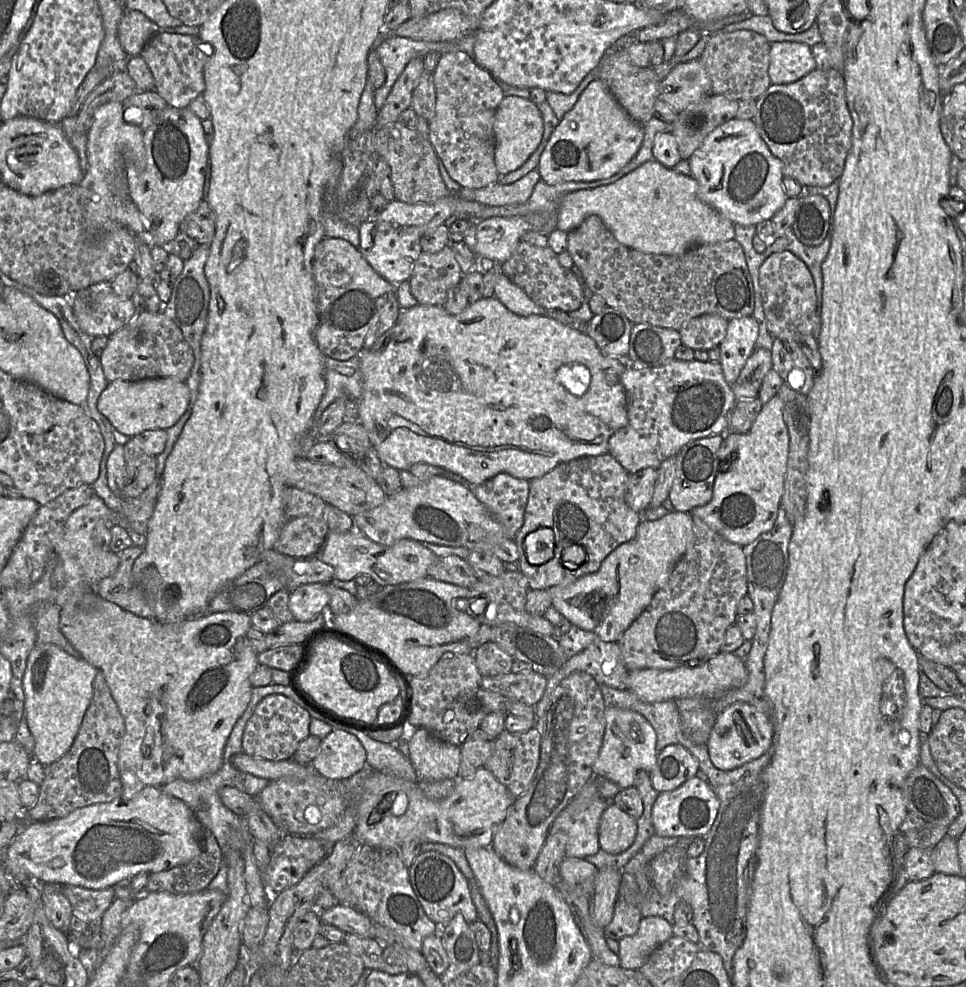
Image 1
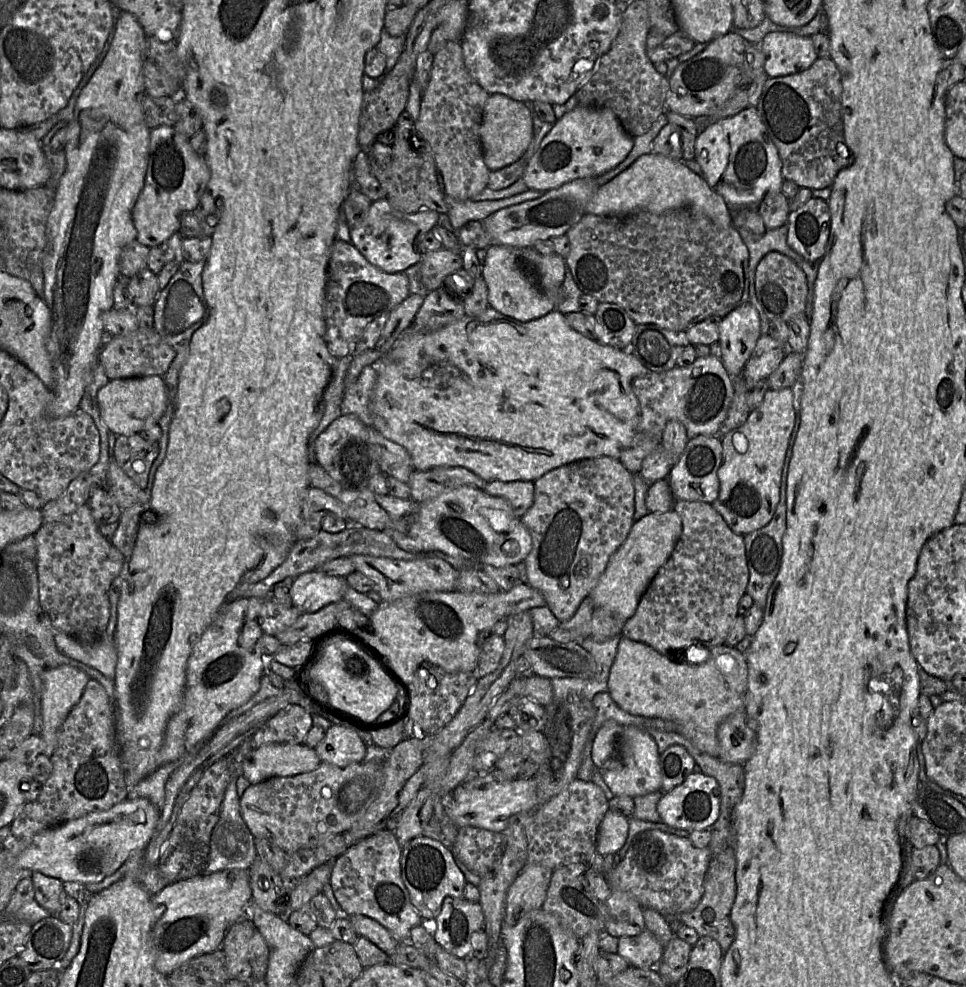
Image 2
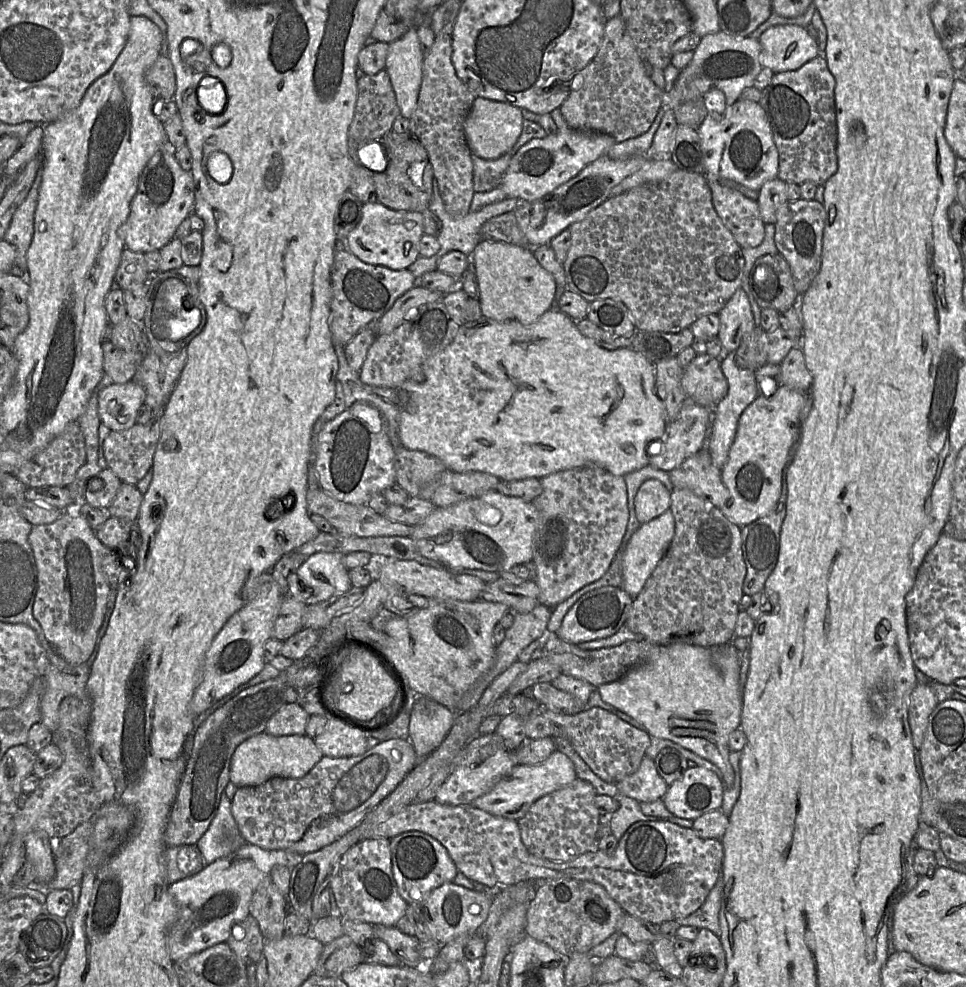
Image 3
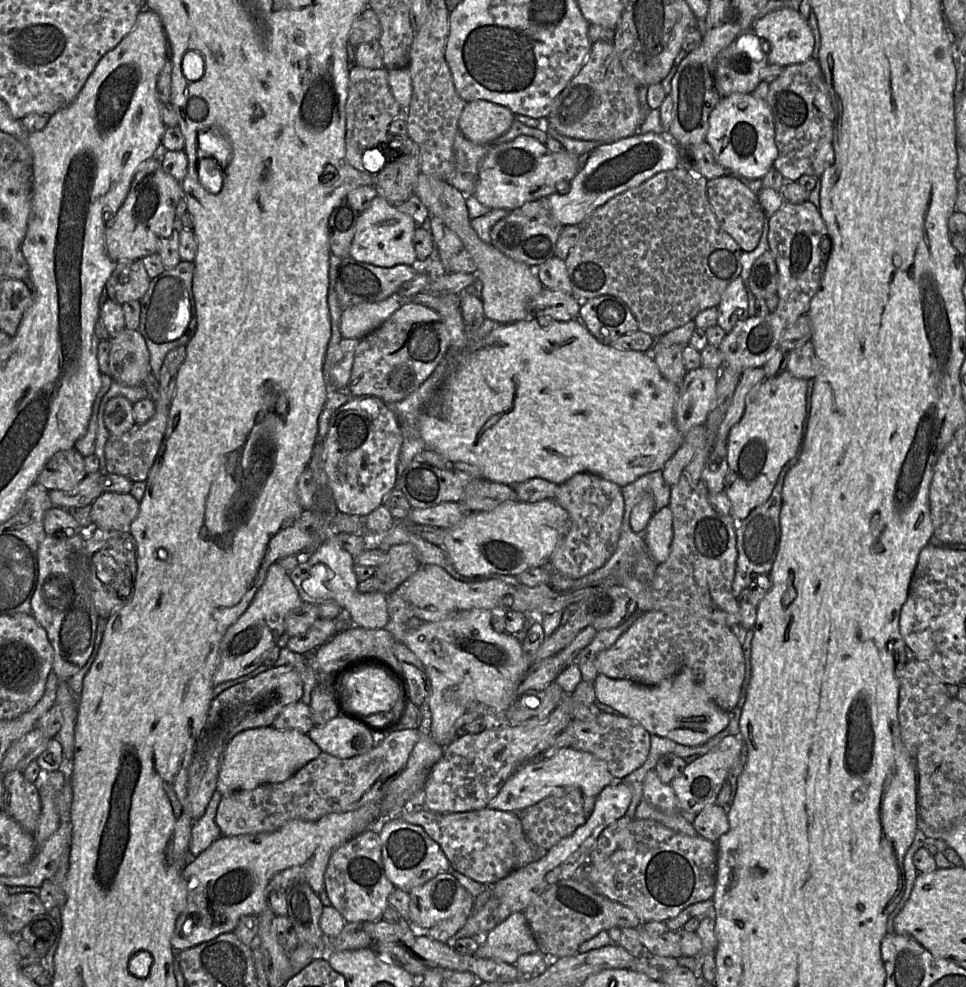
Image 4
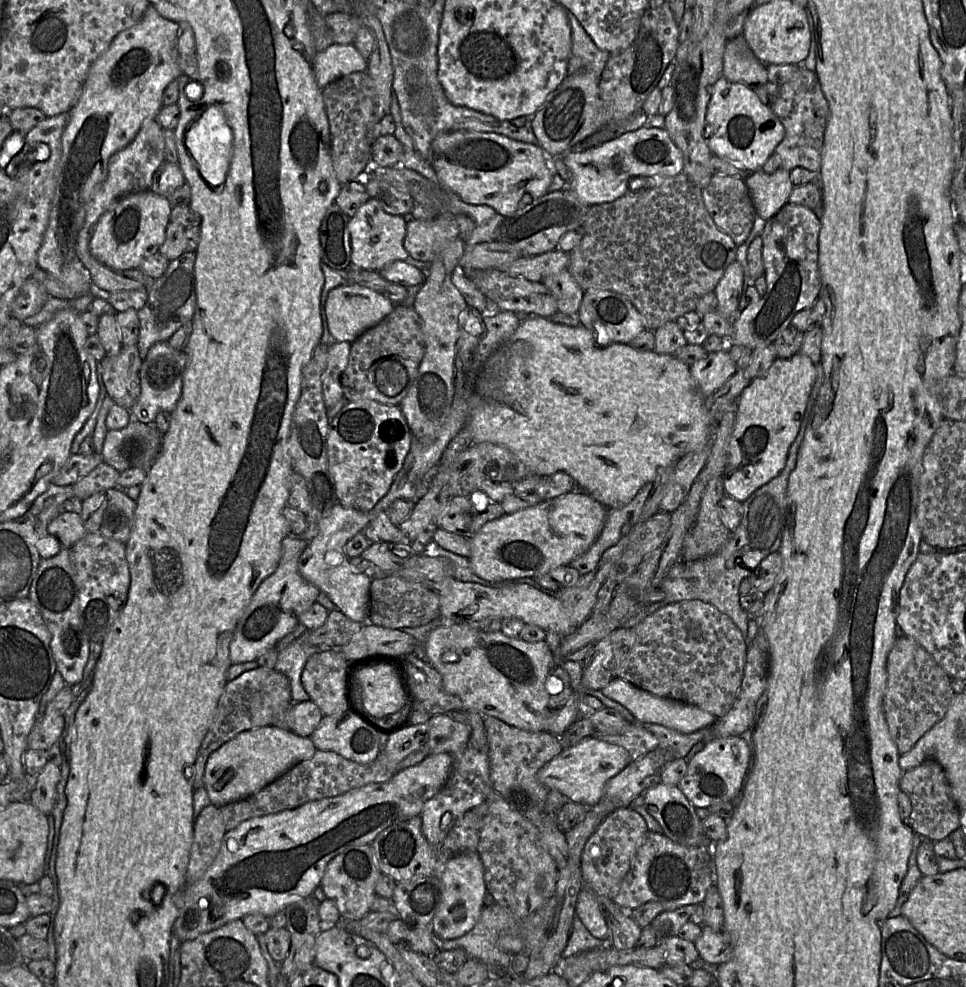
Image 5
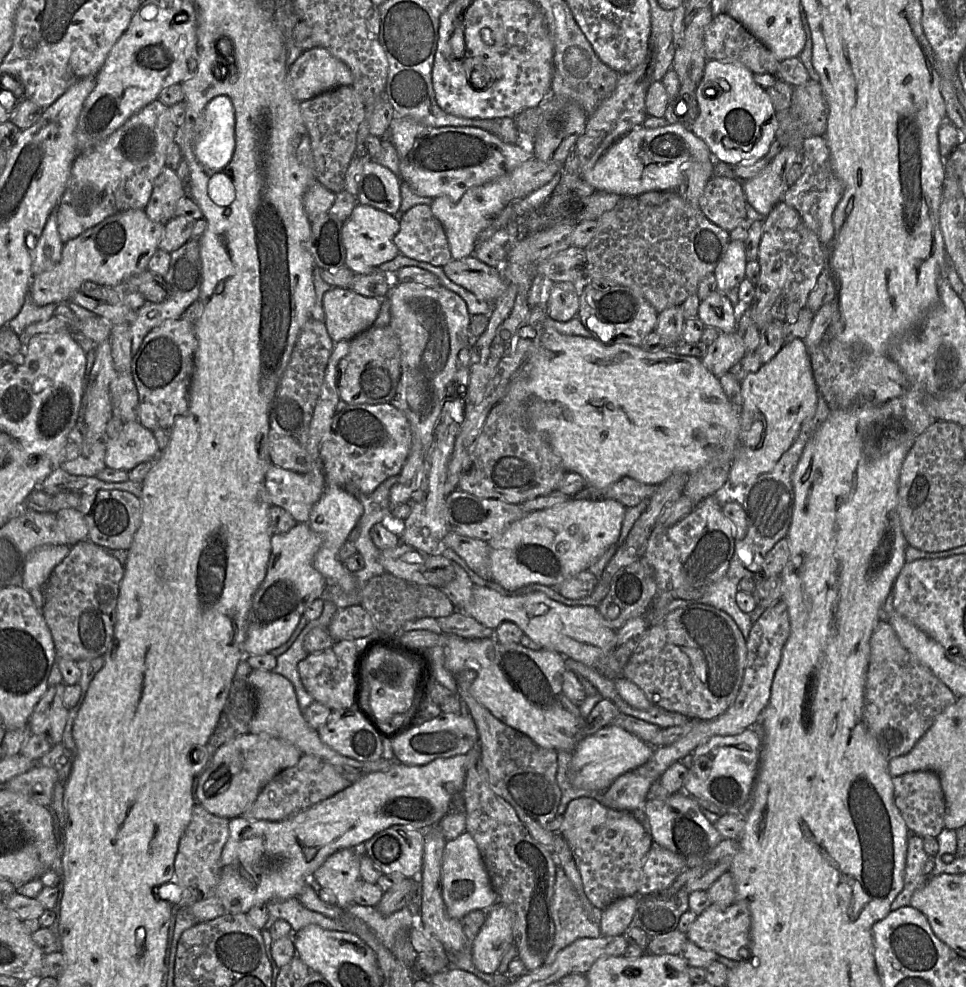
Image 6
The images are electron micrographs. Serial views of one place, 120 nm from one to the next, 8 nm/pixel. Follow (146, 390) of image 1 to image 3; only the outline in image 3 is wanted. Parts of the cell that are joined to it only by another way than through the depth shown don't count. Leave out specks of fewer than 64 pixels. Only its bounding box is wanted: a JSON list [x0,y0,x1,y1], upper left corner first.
[99,380,146,431]

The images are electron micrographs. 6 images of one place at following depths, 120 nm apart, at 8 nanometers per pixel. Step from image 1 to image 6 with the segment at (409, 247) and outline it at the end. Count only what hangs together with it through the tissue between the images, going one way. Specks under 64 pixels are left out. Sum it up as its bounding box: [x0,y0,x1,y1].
[342,204,400,274]

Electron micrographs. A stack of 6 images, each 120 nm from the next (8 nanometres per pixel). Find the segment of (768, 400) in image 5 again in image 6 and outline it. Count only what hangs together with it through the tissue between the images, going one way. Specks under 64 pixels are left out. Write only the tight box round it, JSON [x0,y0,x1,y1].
[728,338,819,486]

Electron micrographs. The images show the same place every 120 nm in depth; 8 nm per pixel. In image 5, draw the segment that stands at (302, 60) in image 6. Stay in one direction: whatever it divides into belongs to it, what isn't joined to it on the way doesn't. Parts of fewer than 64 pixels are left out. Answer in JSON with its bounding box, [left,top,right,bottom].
[312,44,367,89]

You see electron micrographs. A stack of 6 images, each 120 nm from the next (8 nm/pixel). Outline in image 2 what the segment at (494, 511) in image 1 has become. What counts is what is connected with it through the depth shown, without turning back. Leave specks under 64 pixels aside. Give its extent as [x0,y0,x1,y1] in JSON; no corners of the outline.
[483,481,534,518]

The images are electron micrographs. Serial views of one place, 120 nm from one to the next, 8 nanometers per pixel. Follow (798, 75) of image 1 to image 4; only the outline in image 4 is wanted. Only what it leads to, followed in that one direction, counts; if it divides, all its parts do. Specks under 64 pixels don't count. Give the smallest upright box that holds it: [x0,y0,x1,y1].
[751,8,815,67]

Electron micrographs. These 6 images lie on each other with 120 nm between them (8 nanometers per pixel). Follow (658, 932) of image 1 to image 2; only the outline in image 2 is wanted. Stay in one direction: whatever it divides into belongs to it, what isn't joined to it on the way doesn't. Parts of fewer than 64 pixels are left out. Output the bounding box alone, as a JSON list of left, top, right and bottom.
[617,929,664,968]

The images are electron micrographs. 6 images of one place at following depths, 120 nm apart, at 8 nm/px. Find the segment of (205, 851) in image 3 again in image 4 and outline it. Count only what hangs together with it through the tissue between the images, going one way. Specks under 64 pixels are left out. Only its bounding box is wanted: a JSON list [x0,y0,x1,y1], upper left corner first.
[190,790,223,857]

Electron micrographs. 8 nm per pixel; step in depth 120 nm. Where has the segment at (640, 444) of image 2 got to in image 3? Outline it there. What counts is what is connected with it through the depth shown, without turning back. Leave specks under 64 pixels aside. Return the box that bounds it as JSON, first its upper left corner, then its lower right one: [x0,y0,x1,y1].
[681,353,728,409]

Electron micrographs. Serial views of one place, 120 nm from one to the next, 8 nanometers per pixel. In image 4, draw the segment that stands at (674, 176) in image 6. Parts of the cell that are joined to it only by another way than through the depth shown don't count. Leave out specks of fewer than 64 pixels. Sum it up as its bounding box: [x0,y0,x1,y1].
[547,132,678,225]

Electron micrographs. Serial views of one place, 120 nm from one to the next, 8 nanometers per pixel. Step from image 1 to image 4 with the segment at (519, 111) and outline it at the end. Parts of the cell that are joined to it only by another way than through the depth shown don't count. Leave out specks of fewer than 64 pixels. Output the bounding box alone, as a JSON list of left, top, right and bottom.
[458,99,515,145]

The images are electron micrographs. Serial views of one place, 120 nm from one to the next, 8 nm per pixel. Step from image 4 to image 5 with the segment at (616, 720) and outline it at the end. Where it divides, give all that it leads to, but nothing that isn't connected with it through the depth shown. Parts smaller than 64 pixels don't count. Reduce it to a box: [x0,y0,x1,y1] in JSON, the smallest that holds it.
[594,724,659,760]

